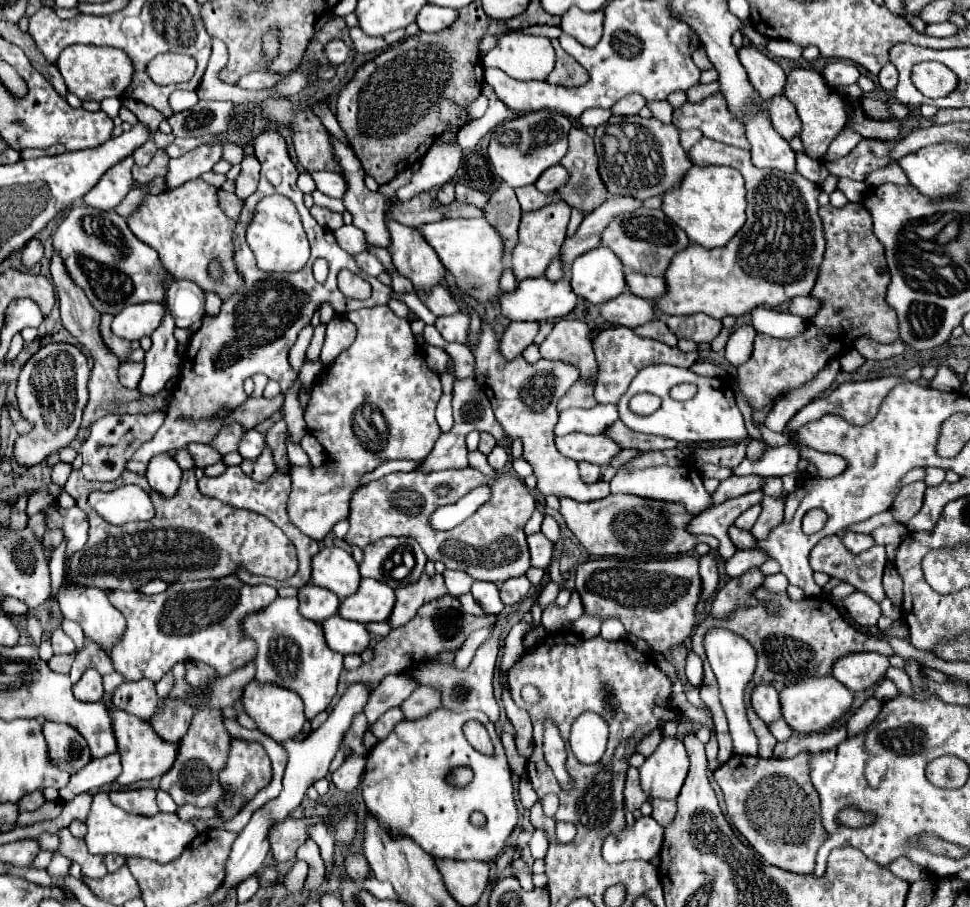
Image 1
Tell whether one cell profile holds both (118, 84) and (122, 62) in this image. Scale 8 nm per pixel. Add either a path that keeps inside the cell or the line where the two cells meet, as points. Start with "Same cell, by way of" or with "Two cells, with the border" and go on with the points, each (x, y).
Same cell, by way of (119, 83)

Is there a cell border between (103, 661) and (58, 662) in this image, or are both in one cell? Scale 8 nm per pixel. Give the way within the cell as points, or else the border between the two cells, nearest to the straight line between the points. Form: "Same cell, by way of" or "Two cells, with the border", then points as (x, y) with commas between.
Two cells, with the border (69, 674), (69, 672), (71, 671), (71, 666), (73, 665), (76, 656), (76, 651)

